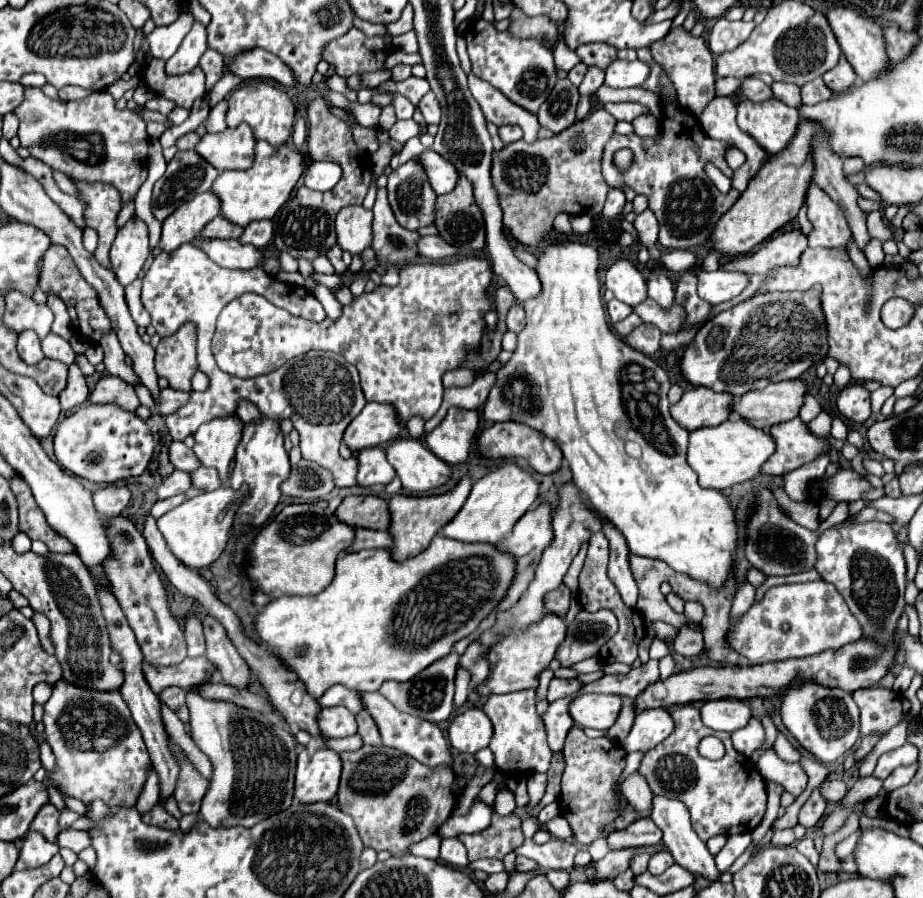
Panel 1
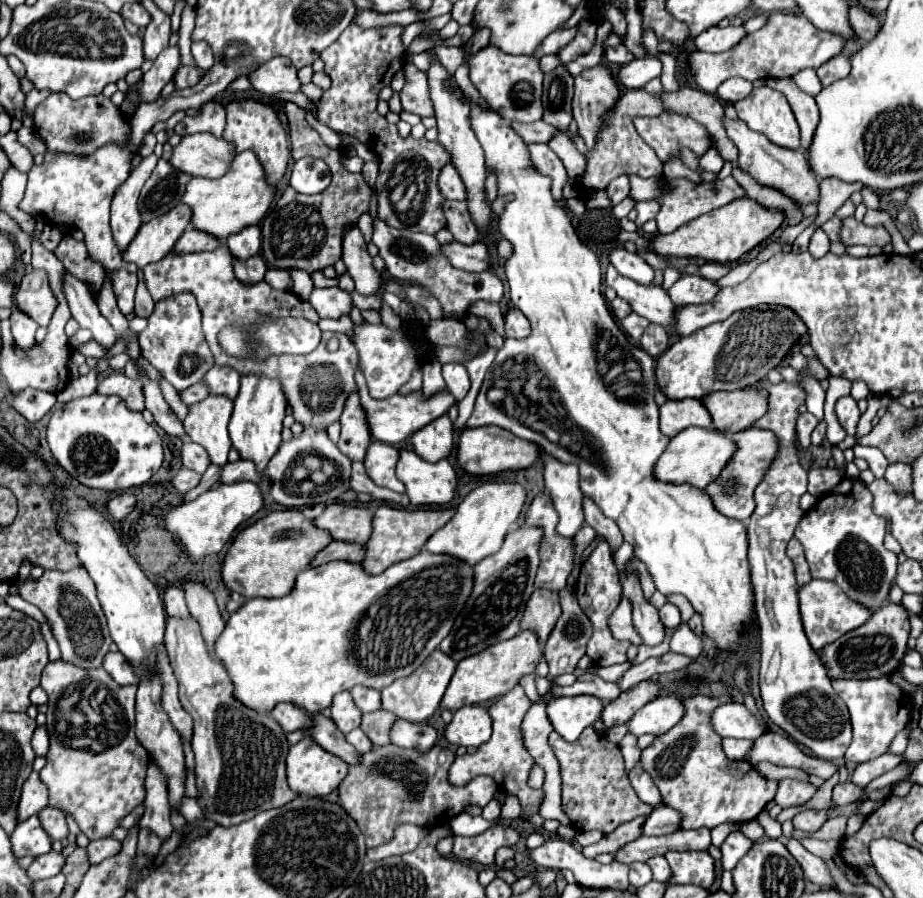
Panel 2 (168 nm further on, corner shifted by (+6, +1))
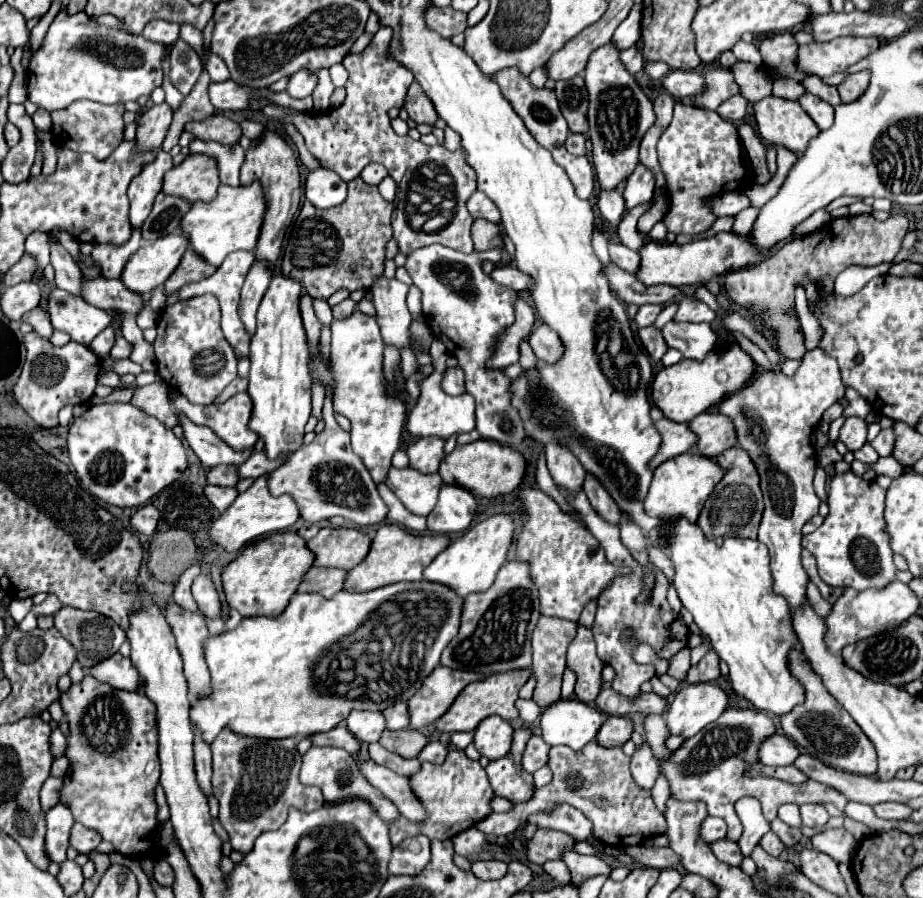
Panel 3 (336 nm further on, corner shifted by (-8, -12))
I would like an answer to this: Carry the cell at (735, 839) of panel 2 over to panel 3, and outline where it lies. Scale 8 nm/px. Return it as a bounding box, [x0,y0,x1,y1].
[759,832,785,856]

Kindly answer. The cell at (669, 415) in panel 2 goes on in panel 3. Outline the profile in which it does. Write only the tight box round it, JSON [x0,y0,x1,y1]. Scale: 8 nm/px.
[649,418,695,468]

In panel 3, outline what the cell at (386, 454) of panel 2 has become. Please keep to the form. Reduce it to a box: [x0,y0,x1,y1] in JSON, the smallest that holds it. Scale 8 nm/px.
[387,468,441,516]

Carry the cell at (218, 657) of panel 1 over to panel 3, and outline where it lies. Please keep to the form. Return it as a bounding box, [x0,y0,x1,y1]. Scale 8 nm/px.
[193,574,221,618]

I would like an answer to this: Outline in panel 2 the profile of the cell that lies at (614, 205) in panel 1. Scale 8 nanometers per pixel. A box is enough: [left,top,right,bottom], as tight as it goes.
[607,175,629,205]

